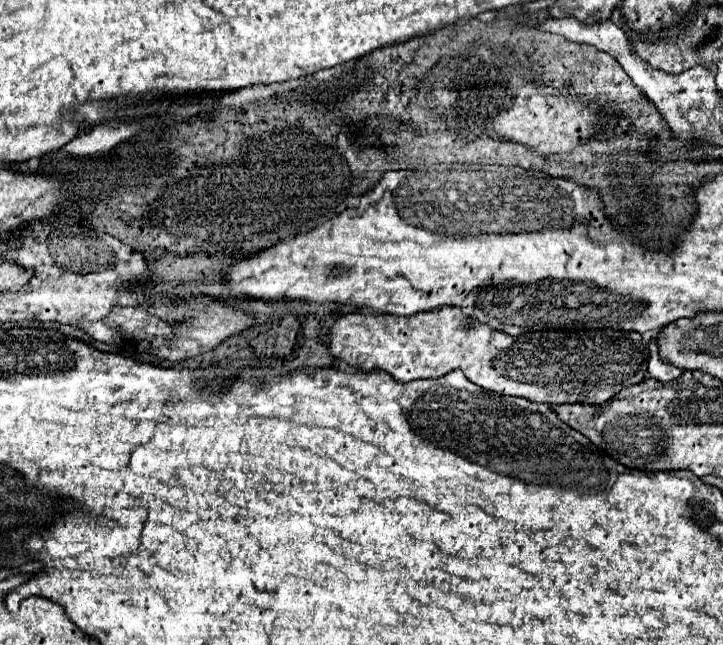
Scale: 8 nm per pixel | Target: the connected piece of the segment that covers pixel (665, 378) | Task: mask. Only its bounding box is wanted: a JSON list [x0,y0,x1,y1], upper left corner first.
[648,340,684,382]

